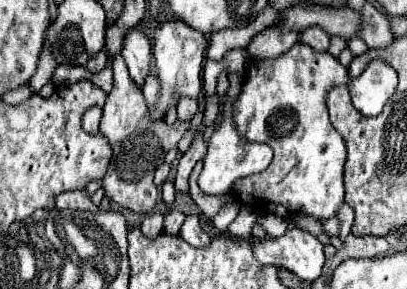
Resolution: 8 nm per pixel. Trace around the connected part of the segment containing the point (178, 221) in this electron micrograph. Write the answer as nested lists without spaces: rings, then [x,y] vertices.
[[[178,211],[166,213],[166,215],[164,215],[164,231],[176,235],[178,229],[180,229],[180,225],[182,225],[182,219],[184,219],[182,215],[184,215],[184,213],[178,213]]]

